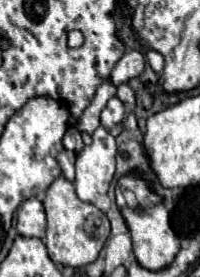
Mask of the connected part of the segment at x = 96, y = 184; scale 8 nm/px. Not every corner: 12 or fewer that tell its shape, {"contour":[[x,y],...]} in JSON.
{"contour":[[105,127],[75,161],[75,191],[85,203],[105,195],[117,145]]}

